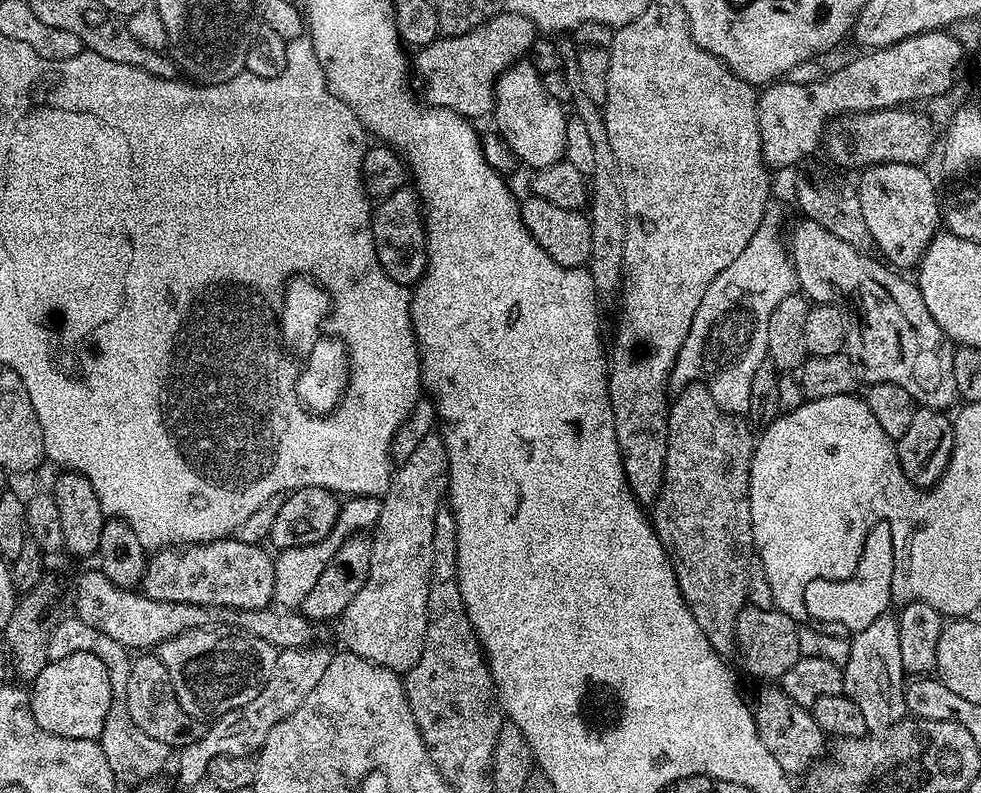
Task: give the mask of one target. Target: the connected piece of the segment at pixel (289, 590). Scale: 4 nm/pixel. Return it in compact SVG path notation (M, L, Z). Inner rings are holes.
M354 496L341 503L339 516L336 519L334 530L327 538L317 543L310 543L300 547L283 549L275 559L275 601L284 608L295 609L301 607L302 602L312 590L318 577L330 562L336 550L342 546L348 537L371 529L382 512L382 498L378 496Z

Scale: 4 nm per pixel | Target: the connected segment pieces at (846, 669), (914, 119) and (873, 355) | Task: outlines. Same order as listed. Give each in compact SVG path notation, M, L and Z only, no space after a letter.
M885 614L855 633L850 640L850 654L842 665L844 674L843 695L849 696L862 710L869 730L887 730L905 719L908 712L905 700L906 673L902 662L902 646L898 646L897 617Z
M885 108L847 112L831 119L822 135L822 146L831 162L842 168L863 170L886 163L921 165L934 144L929 120L910 108Z
M801 219L800 229L790 236L790 259L796 270L799 291L809 301L817 304L833 304L844 315L844 343L848 357L858 369L858 376L865 385L890 382L902 386L917 405L937 410L948 410L958 400L954 376L954 360L957 349L938 322L926 310L919 287L907 280L896 268L883 259L867 256L867 251L834 238L830 230L818 226L818 222Z

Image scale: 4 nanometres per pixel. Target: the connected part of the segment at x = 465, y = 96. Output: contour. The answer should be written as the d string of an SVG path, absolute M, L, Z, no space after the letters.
M501 10L469 32L423 45L417 51L420 53L416 60L420 63L420 76L428 91L427 103L437 108L449 108L465 118L484 116L487 112L489 115L496 103L496 81L507 68L531 53L536 39L538 29L534 21L522 14Z

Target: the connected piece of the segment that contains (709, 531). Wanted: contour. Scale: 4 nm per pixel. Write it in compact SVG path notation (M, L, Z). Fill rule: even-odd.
M688 384L668 409L667 448L664 458L664 484L650 508L652 527L666 550L676 575L682 598L702 626L702 634L721 658L737 651L736 623L748 599L748 569L754 560L752 515L748 483L754 432L747 419L724 411L712 397L709 385Z

